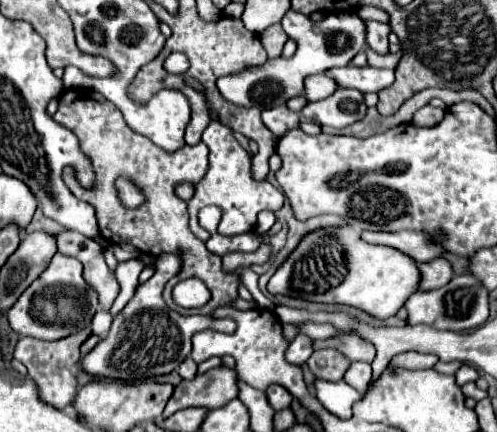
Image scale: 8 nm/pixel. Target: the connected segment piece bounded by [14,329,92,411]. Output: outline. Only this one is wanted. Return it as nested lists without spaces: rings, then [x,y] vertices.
[[[82,329],[66,339],[58,341],[40,341],[34,337],[24,337],[18,341],[14,357],[22,361],[28,369],[28,377],[32,377],[40,387],[40,397],[60,409],[70,409],[78,395],[78,369],[80,369],[80,345],[90,337],[90,329]]]

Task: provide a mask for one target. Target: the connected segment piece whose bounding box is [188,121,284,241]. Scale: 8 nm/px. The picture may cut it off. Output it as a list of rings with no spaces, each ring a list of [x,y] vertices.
[[[212,121],[202,135],[202,141],[208,145],[208,171],[202,177],[202,181],[196,185],[194,197],[188,201],[188,213],[190,213],[190,229],[202,239],[208,241],[210,233],[200,227],[198,223],[198,211],[206,205],[218,205],[222,209],[222,221],[218,225],[220,235],[240,235],[246,231],[254,231],[256,227],[256,215],[264,209],[278,211],[284,203],[284,195],[274,189],[268,181],[254,181],[250,173],[250,153],[240,147],[240,143],[234,139],[234,133],[230,127],[222,125],[220,121]]]

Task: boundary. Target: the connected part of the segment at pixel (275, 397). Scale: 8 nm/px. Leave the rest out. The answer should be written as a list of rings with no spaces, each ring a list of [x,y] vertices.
[[[270,385],[268,391],[266,391],[266,395],[268,395],[270,405],[272,405],[276,411],[290,407],[290,403],[292,403],[292,399],[294,399],[294,397],[290,395],[290,391],[286,391],[282,385]]]

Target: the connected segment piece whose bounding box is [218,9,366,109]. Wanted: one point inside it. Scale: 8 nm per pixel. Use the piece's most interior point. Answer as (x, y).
(333, 42)

